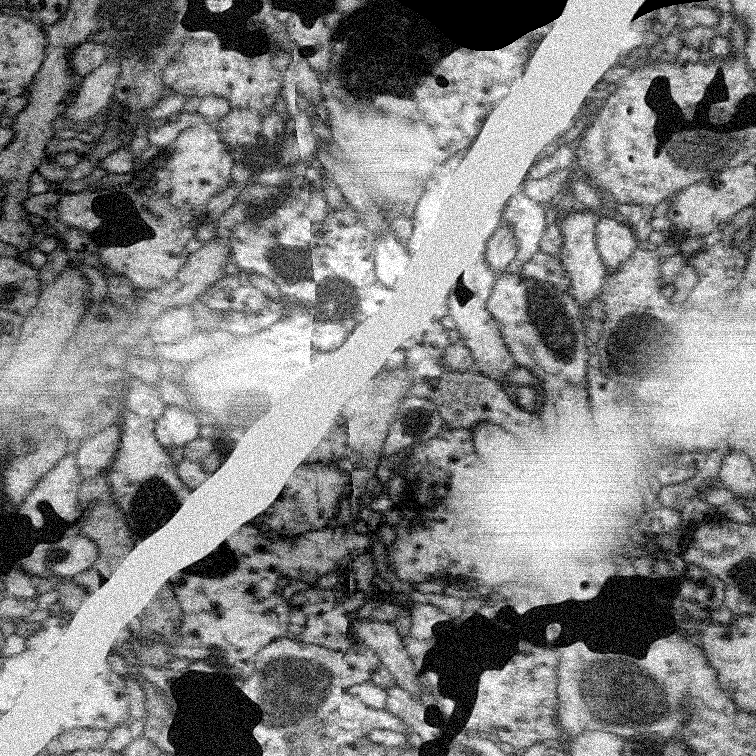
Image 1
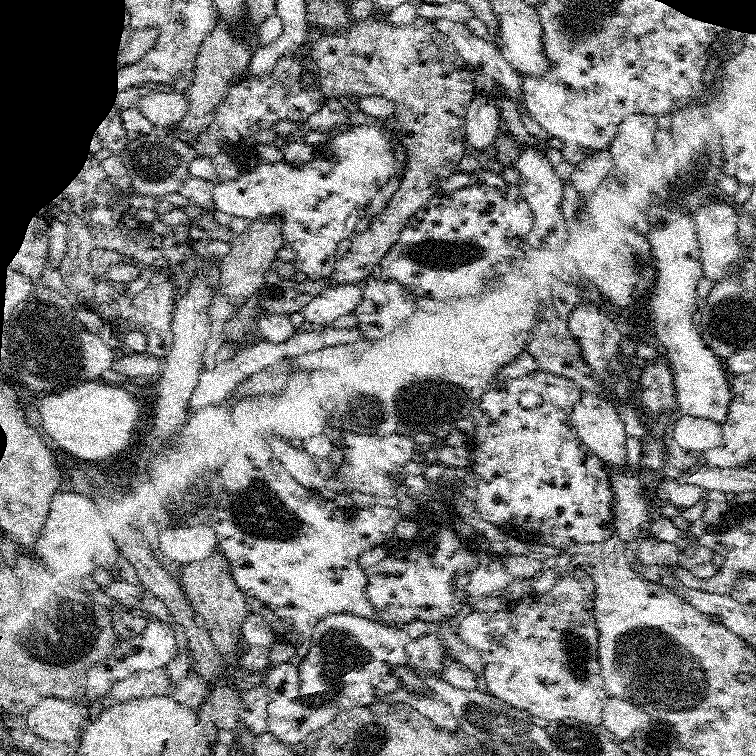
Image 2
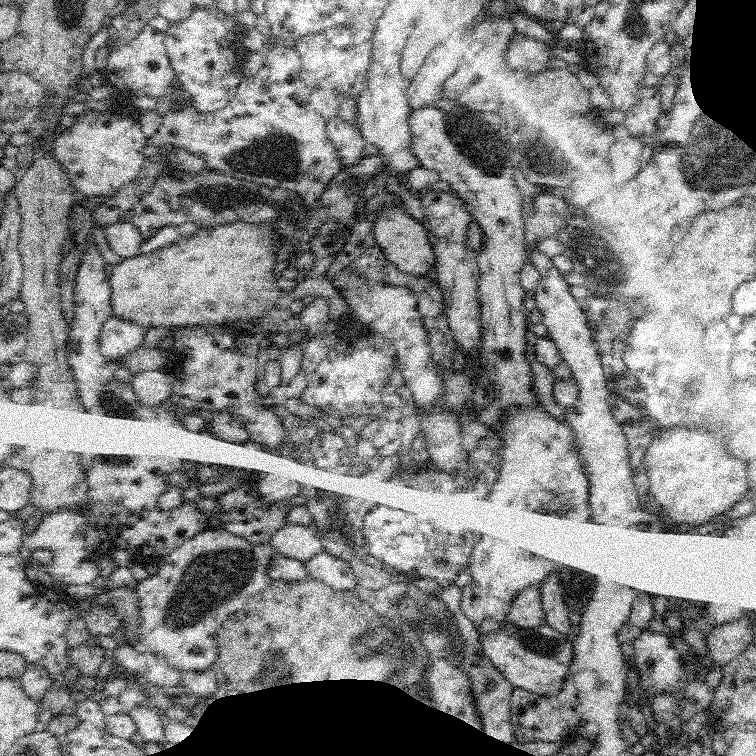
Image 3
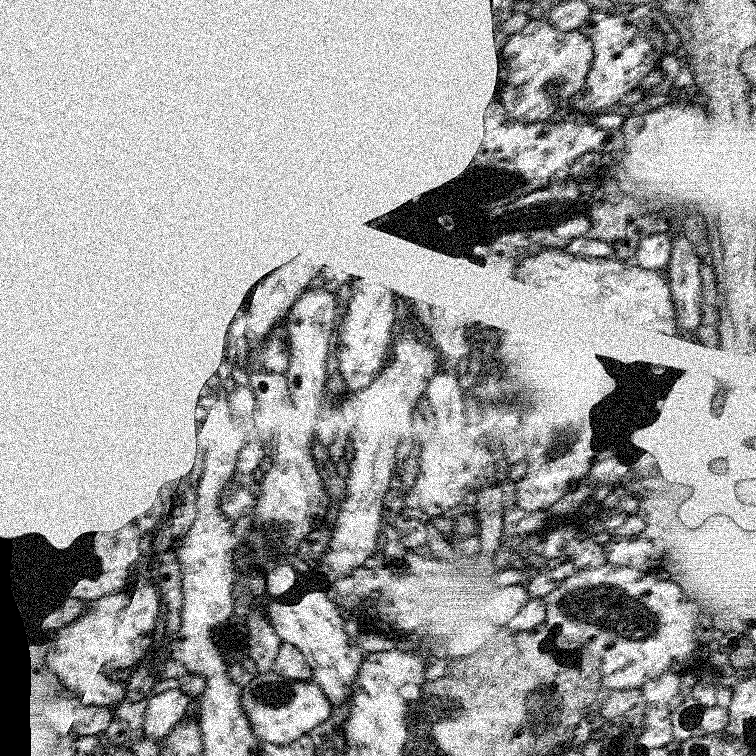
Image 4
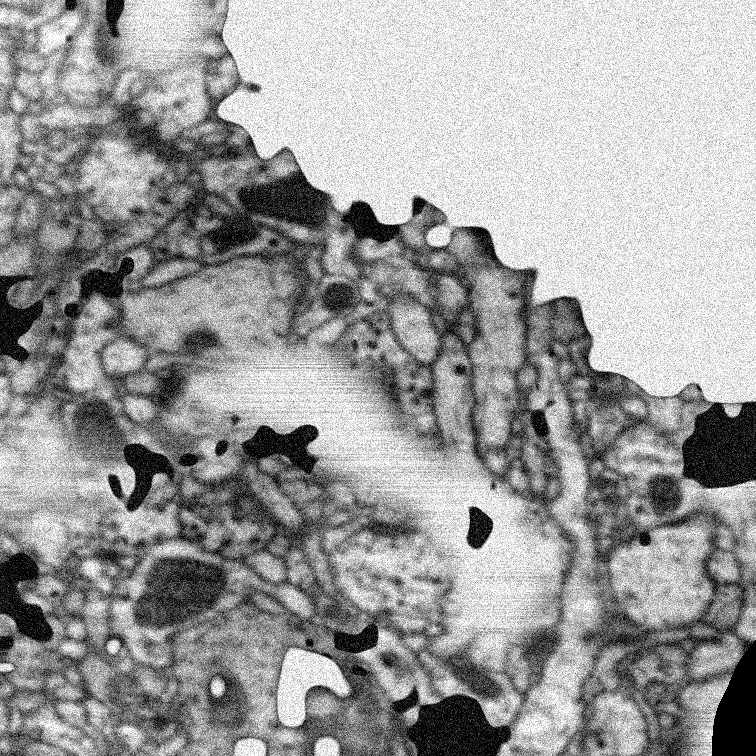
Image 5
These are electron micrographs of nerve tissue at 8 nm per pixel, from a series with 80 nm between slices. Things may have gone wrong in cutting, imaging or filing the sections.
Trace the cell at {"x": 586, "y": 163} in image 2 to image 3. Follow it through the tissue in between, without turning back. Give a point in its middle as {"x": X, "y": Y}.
{"x": 382, "y": 105}

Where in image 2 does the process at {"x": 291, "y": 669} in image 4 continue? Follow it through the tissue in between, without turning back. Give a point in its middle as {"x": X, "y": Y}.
{"x": 618, "y": 717}

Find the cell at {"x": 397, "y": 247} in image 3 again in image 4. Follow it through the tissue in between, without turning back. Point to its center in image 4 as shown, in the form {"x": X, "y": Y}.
{"x": 364, "y": 334}

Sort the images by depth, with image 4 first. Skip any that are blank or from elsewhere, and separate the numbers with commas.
4, 3, 5, 1, 2

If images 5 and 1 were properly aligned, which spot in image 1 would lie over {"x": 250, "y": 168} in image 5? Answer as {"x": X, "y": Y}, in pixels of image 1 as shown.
{"x": 279, "y": 229}

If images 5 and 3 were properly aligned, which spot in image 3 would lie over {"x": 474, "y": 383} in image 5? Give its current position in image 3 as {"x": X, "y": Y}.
{"x": 482, "y": 288}

